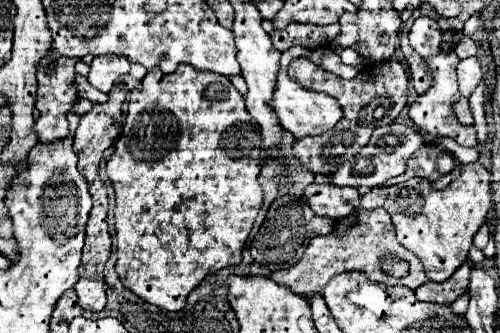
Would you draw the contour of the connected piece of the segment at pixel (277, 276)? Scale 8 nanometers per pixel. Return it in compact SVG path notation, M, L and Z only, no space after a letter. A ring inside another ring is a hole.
M373 208L373 210L357 210L341 220L335 222L333 232L329 232L327 236L317 236L313 240L309 240L303 258L287 268L287 270L277 270L271 274L271 278L277 284L285 284L289 286L295 294L317 294L325 288L325 284L341 274L341 272L349 272L349 270L361 270L367 274L367 278L371 282L381 282L385 286L407 286L407 288L419 288L421 284L427 282L427 276L423 272L421 262L415 258L413 252L409 252L407 248L403 248L397 238L395 238L395 228L391 222L391 216L385 212L385 208ZM393 254L395 258L403 260L409 264L409 272L403 278L393 278L389 276L381 266L383 266L383 258Z

